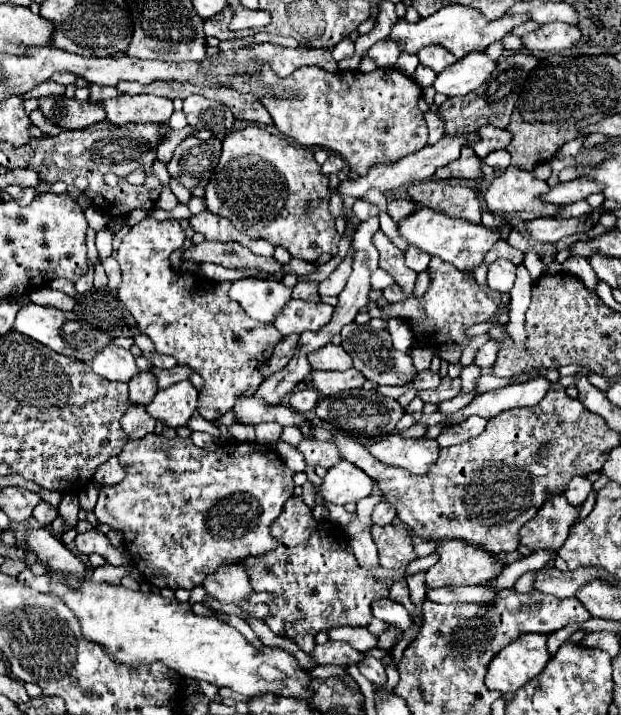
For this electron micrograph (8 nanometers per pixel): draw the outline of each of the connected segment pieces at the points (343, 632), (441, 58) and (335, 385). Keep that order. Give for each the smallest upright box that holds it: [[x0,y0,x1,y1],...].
[[329,628,379,652],[417,46,457,74],[313,368,365,396]]

